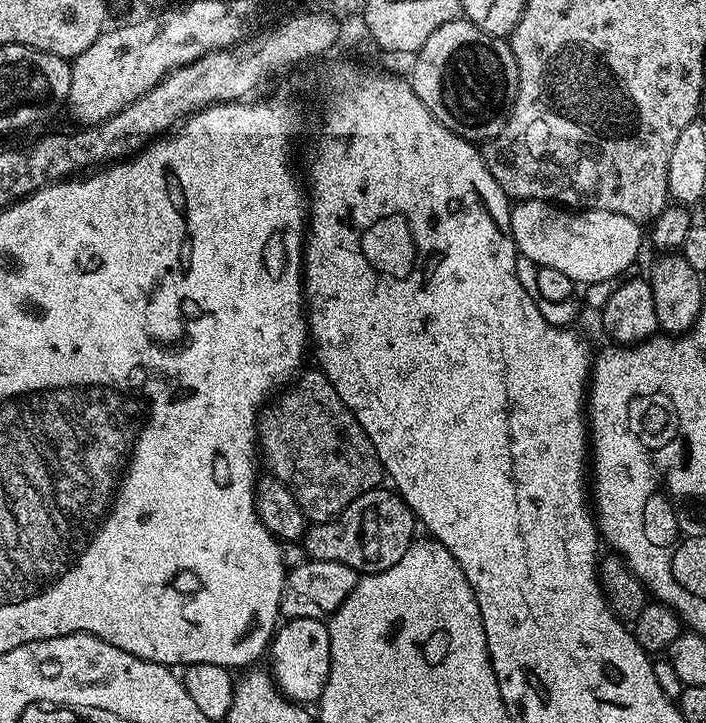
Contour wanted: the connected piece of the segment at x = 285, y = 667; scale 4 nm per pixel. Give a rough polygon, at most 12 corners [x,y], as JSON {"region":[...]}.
{"region":[[285,619],[270,645],[270,675],[301,706],[330,674],[324,620]]}

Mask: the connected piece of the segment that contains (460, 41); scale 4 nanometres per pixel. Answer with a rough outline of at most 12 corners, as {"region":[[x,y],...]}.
{"region":[[461,18],[415,53],[412,91],[473,142],[518,94],[507,39]]}

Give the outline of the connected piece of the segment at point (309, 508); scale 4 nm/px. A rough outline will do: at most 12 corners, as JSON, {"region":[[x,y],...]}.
{"region":[[323,372],[265,409],[269,471],[309,521],[381,483],[373,443]]}

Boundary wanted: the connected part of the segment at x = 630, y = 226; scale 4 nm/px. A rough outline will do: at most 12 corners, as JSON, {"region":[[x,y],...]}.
{"region":[[547,200],[511,205],[521,256],[578,286],[623,277],[641,225]]}

